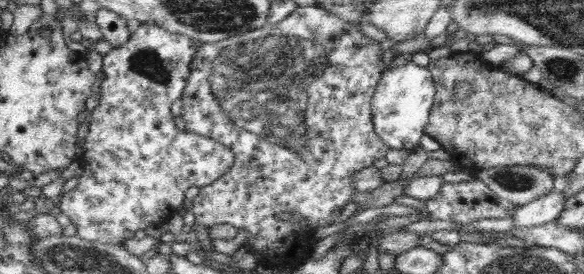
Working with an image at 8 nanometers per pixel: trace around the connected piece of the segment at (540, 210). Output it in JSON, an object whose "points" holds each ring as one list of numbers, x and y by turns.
{"points":[[551,192,531,203,527,203,522,206,516,206,516,211,513,213,513,222,515,226,519,227,534,227,537,225,545,225,545,223,550,223,557,220,557,216,561,215,563,211,563,206,565,200,567,199,566,195,561,192]]}

